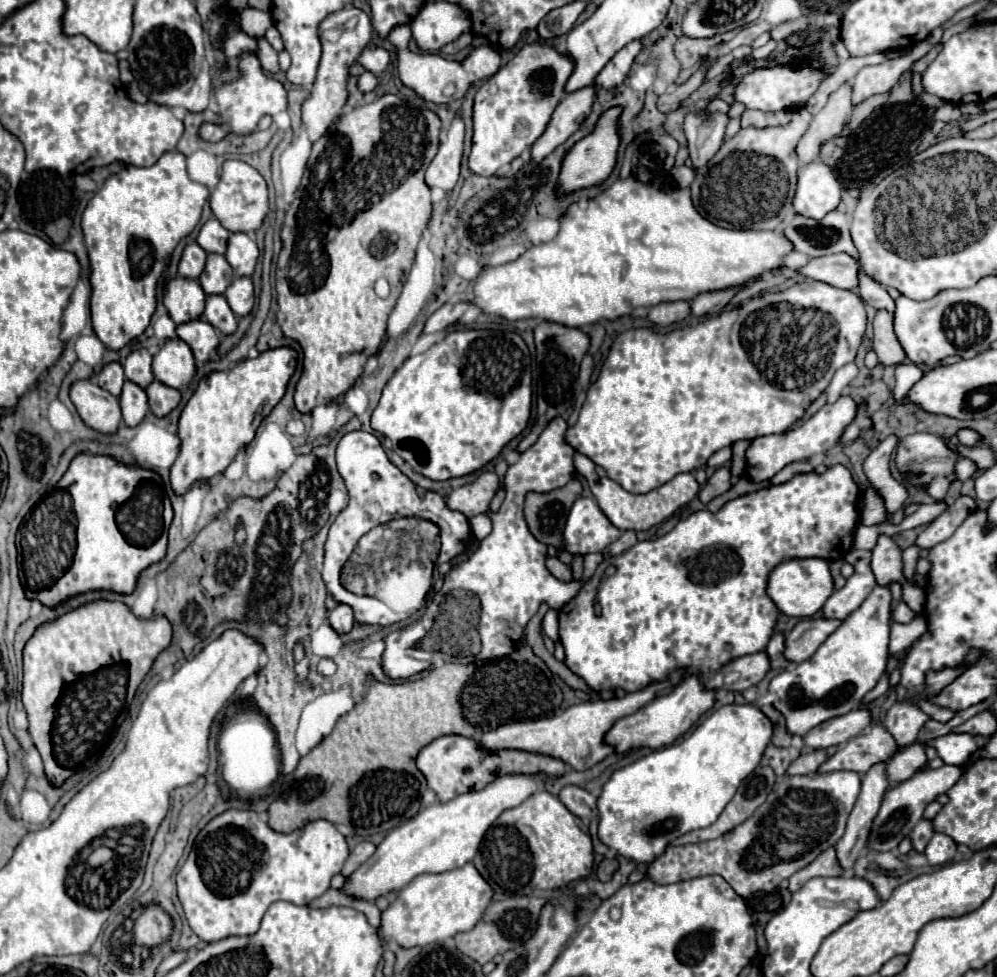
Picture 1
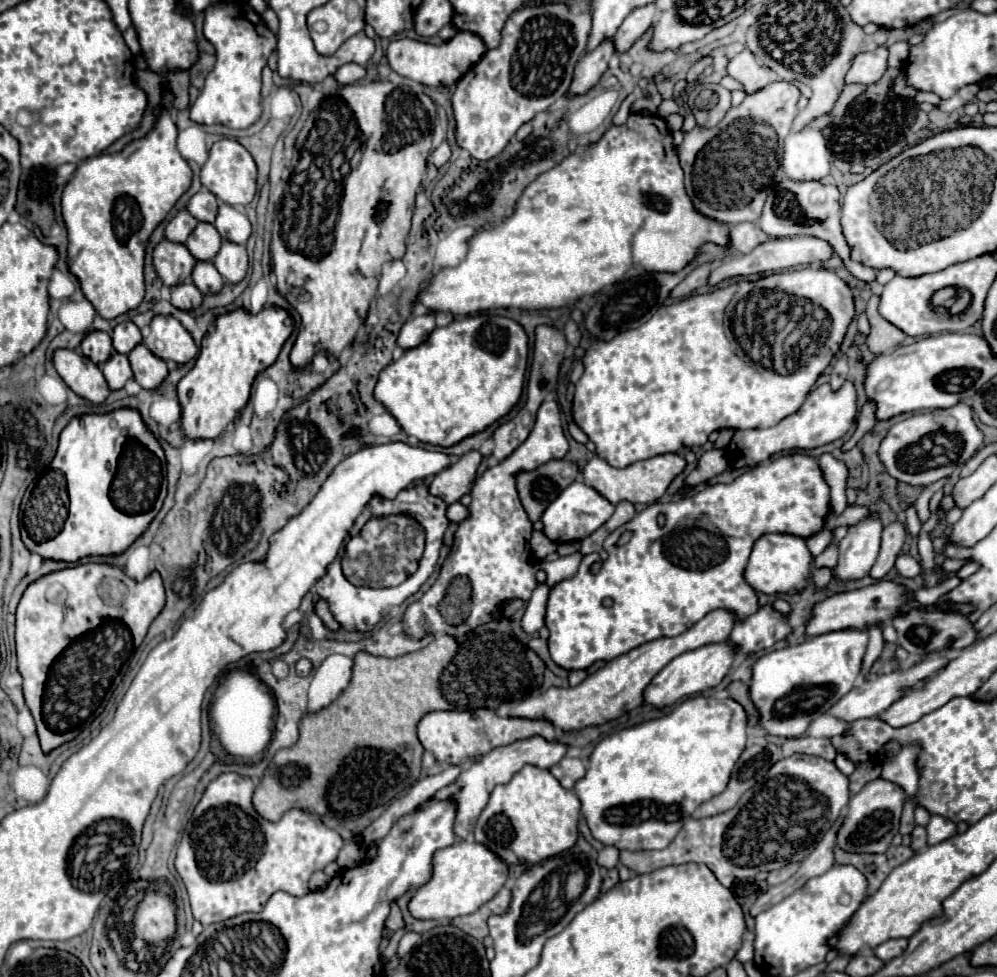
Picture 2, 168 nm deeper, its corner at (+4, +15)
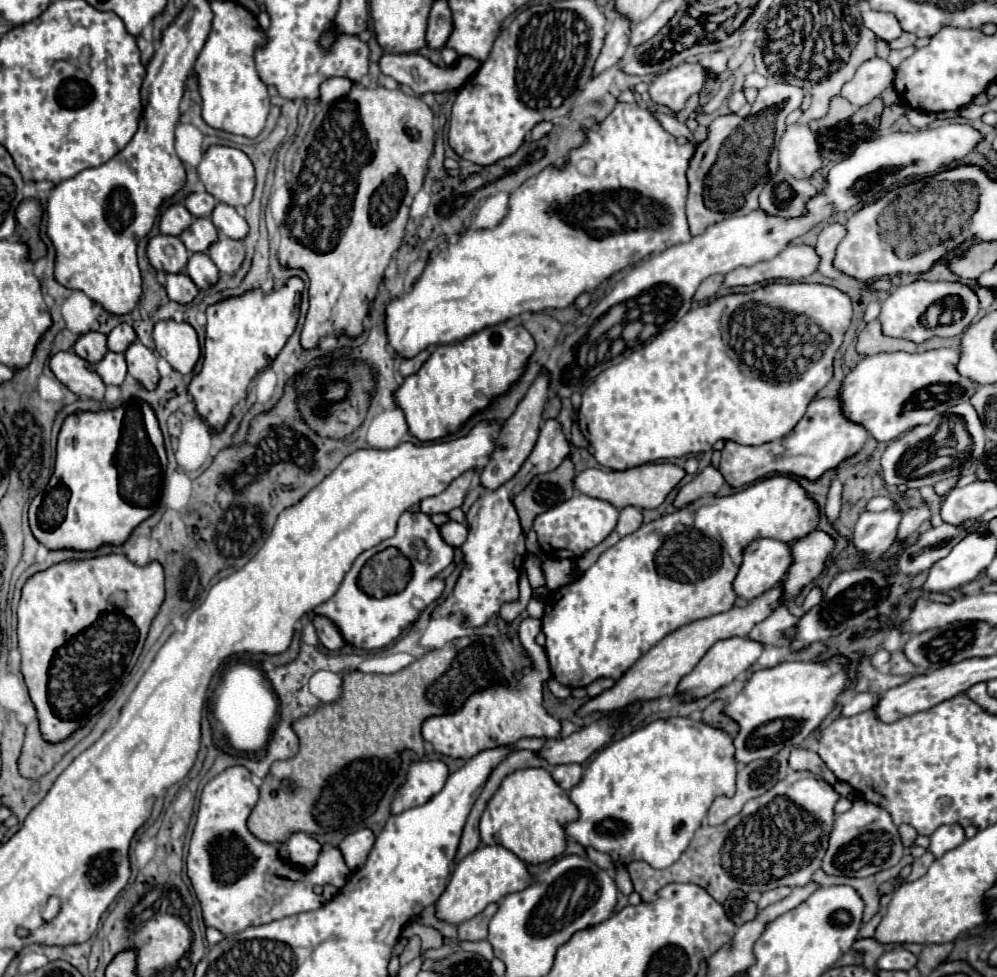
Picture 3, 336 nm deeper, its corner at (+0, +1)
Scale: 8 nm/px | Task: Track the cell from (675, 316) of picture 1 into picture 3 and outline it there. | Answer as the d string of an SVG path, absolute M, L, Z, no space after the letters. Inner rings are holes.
M721 274L705 278L705 280L701 282L699 290L695 292L695 296L693 296L693 302L701 302L701 300L707 300L707 298L711 298L713 294L717 294L717 290L721 288L721 284L723 284L723 276L721 276Z

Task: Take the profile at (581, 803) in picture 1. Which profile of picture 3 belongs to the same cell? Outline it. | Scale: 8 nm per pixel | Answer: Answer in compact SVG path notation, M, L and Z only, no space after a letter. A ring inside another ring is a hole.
M563 764L563 766L555 766L551 770L551 776L553 780L565 790L569 792L573 786L577 786L577 782L581 782L581 774L583 774L583 768L579 764Z

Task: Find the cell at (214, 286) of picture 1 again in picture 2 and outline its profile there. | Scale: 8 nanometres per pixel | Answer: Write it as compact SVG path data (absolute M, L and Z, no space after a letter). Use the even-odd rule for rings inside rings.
M199 222L187 238L187 248L195 256L195 260L213 260L219 246L221 236L217 228L209 222Z

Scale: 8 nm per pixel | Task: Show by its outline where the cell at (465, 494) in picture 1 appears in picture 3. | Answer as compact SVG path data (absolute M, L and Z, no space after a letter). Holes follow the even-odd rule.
M469 470L465 472L463 476L459 476L445 492L437 494L437 496L431 496L431 498L425 498L421 502L421 512L425 514L439 514L439 512L451 512L455 508L461 508L467 492L469 492L469 486L471 486L471 480L473 480L475 472Z

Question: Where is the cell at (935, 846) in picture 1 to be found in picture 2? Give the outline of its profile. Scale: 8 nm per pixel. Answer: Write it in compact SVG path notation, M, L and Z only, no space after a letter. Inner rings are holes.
M937 814L931 816L931 820L929 820L929 824L927 824L929 846L939 844L939 842L951 838L955 832L957 832L957 828L955 828L955 824L953 824L949 818L945 818L945 816L937 816Z

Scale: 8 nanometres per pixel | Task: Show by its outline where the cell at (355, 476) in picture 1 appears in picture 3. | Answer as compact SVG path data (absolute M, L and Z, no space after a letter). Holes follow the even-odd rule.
M403 512L401 514L401 522L397 526L397 534L393 538L387 538L385 542L365 550L361 553L351 566L351 570L345 574L339 590L335 592L333 598L329 598L327 602L319 604L315 608L315 614L321 614L325 618L329 618L343 634L345 642L351 644L353 648L359 650L383 650L385 646L389 646L409 624L413 624L417 620L417 616L431 604L435 602L441 592L444 591L444 581L439 579L437 575L441 570L445 570L449 564L453 562L453 548L443 540L439 526L435 526L431 522L429 514L423 512ZM415 540L423 540L425 548L429 550L427 560L423 562L413 562L413 576L409 580L409 586L401 592L401 594L393 594L389 598L369 598L367 594L361 594L361 590L357 590L357 574L360 574L361 568L365 562L377 552L383 550L387 546L397 546L403 554L409 554L409 548L413 550L413 542Z

